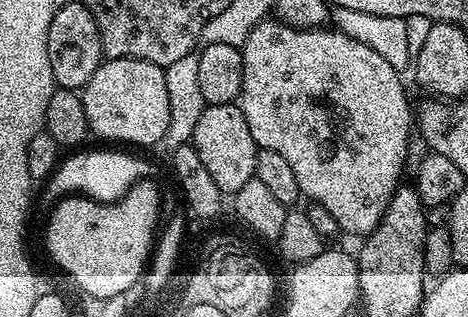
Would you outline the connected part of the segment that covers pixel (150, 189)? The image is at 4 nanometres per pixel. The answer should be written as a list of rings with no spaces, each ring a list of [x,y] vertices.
[[[152,181],[134,183],[115,202],[65,197],[51,209],[48,251],[56,258],[57,265],[81,287],[84,295],[96,298],[123,295],[130,292],[139,279],[141,282],[154,243],[152,230],[160,215],[160,191]]]

